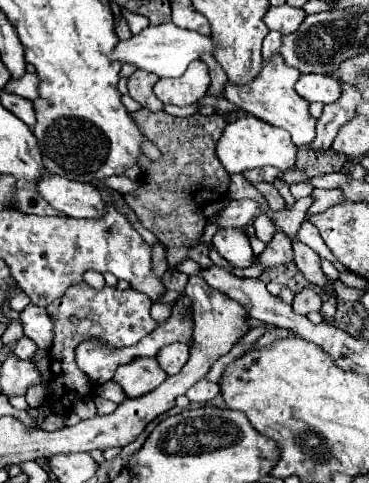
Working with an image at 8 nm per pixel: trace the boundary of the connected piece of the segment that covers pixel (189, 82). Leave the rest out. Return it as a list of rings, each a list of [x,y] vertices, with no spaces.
[[[193,61],[187,71],[177,79],[159,79],[155,85],[155,95],[163,103],[173,103],[177,107],[187,107],[201,101],[209,89],[209,73],[203,61]]]

